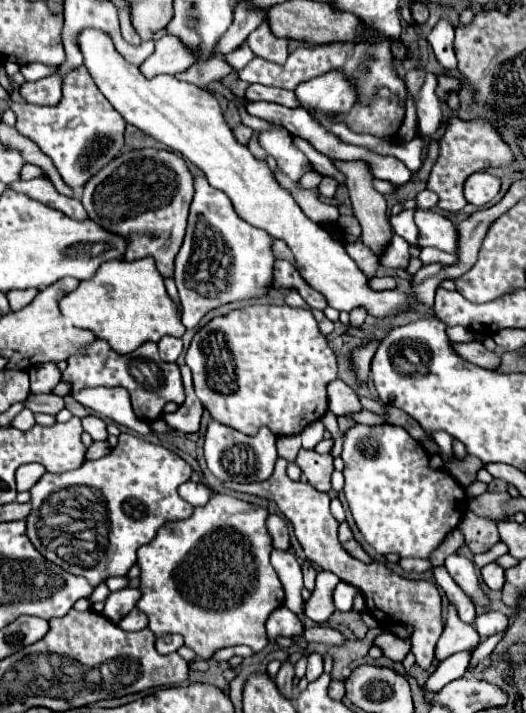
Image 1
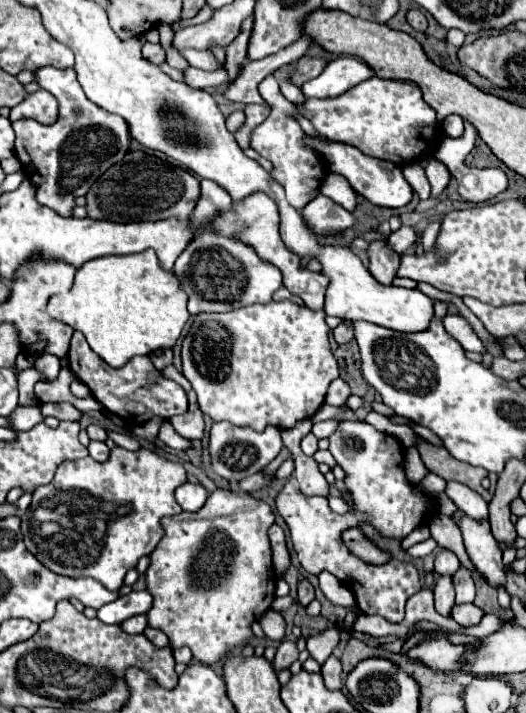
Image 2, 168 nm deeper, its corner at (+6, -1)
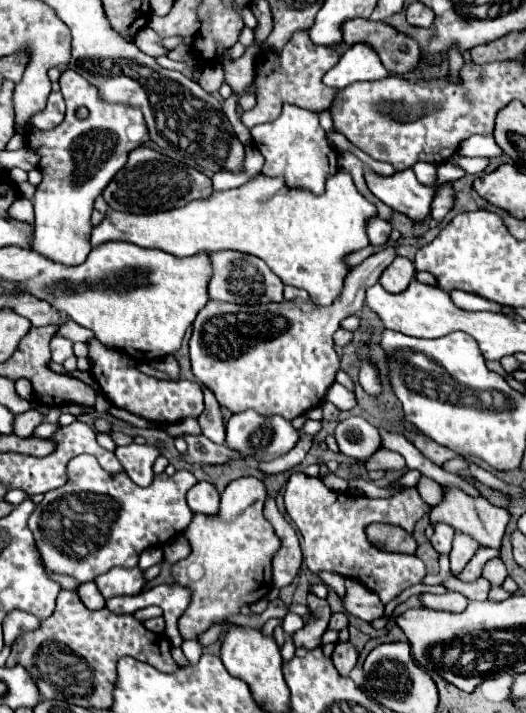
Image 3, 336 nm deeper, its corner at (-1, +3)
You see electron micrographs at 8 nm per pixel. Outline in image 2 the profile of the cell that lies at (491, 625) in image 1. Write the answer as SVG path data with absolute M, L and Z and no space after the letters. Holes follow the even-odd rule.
M461 604L461 606L455 606L451 610L451 616L455 622L459 622L461 626L477 626L481 622L481 618L485 616L485 612L475 606L475 604Z

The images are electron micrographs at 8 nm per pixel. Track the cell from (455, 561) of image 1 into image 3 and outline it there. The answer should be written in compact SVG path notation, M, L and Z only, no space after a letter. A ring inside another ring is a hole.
M440 522L440 524L432 526L432 528L434 528L434 534L432 534L432 538L430 538L432 546L434 546L438 552L442 552L442 554L450 554L450 550L452 550L452 538L454 538L452 526Z

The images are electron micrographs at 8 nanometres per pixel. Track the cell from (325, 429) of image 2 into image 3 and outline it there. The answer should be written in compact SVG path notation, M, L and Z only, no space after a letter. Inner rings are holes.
M244 410L240 414L232 414L232 418L228 420L226 444L230 448L242 452L242 456L246 460L262 462L262 460L272 460L268 456L282 456L282 454L290 452L303 433L316 436L320 432L320 428L322 428L320 421L308 419L300 430L296 430L292 426L292 422L288 422L286 418L282 418L278 414L276 416L262 416L262 414L256 414L254 410Z

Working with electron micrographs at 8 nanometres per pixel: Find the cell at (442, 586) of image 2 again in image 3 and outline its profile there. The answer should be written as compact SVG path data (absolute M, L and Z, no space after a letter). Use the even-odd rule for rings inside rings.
M456 534L454 542L452 542L452 550L450 550L450 568L452 574L462 572L462 568L468 564L468 560L476 554L476 550L480 548L480 544L474 538L468 538L468 534Z

